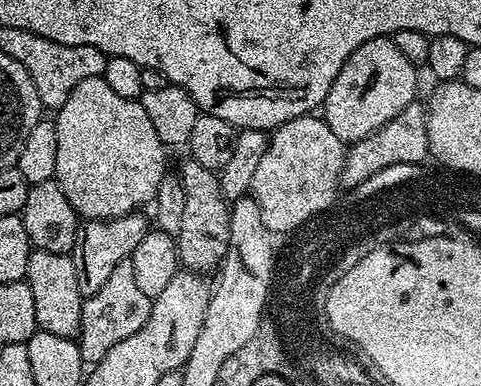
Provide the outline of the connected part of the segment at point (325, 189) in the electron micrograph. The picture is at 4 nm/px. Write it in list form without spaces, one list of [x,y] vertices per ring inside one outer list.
[[[318,114],[302,115],[274,128],[270,132],[261,162],[257,164],[257,173],[253,173],[250,190],[257,205],[261,205],[261,221],[265,221],[268,232],[298,232],[300,230],[298,227],[302,223],[310,224],[312,222],[311,213],[314,209],[325,208],[336,203],[341,191],[344,158],[345,144],[337,137],[337,133],[333,133],[333,129],[329,129],[327,120]]]

